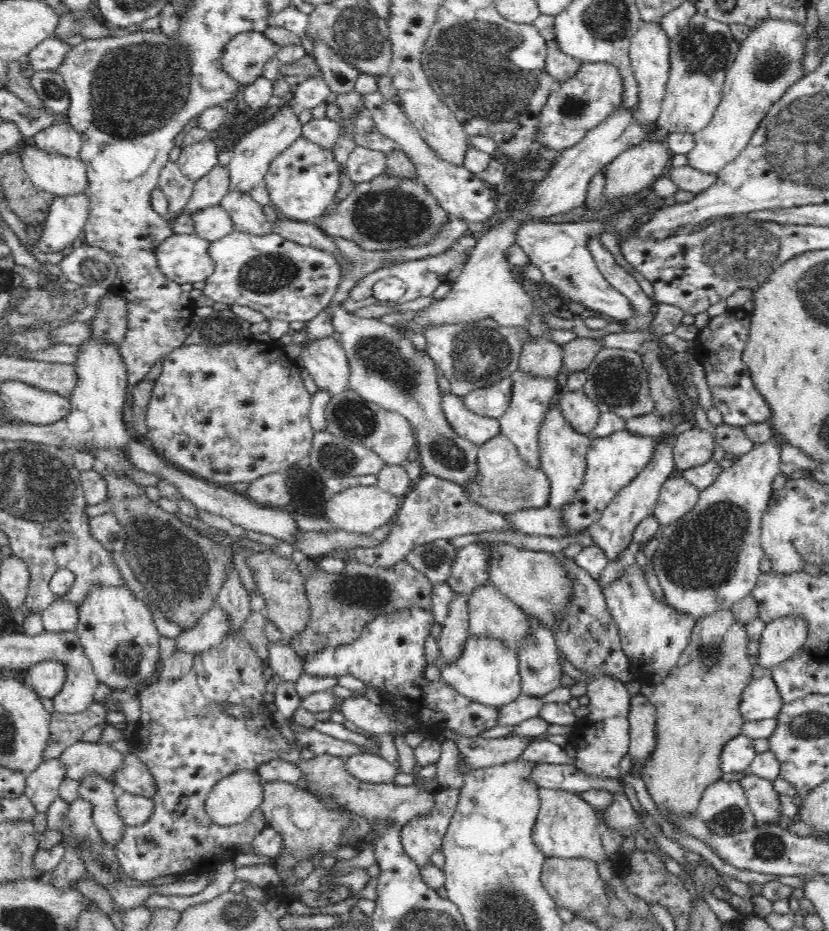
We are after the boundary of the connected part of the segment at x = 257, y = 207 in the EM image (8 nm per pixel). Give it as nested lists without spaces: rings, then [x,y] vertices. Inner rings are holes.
[[[228,192],[220,206],[230,214],[236,231],[256,236],[275,233],[275,223],[267,222],[263,206],[255,202],[249,193]]]

